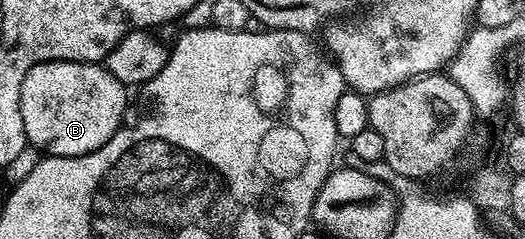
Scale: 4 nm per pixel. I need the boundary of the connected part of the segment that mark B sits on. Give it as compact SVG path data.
M44 61L27 72L22 83L20 110L28 142L39 152L53 157L77 157L90 154L102 147L123 125L124 113L128 106L127 86L110 75L103 64L83 61Z

